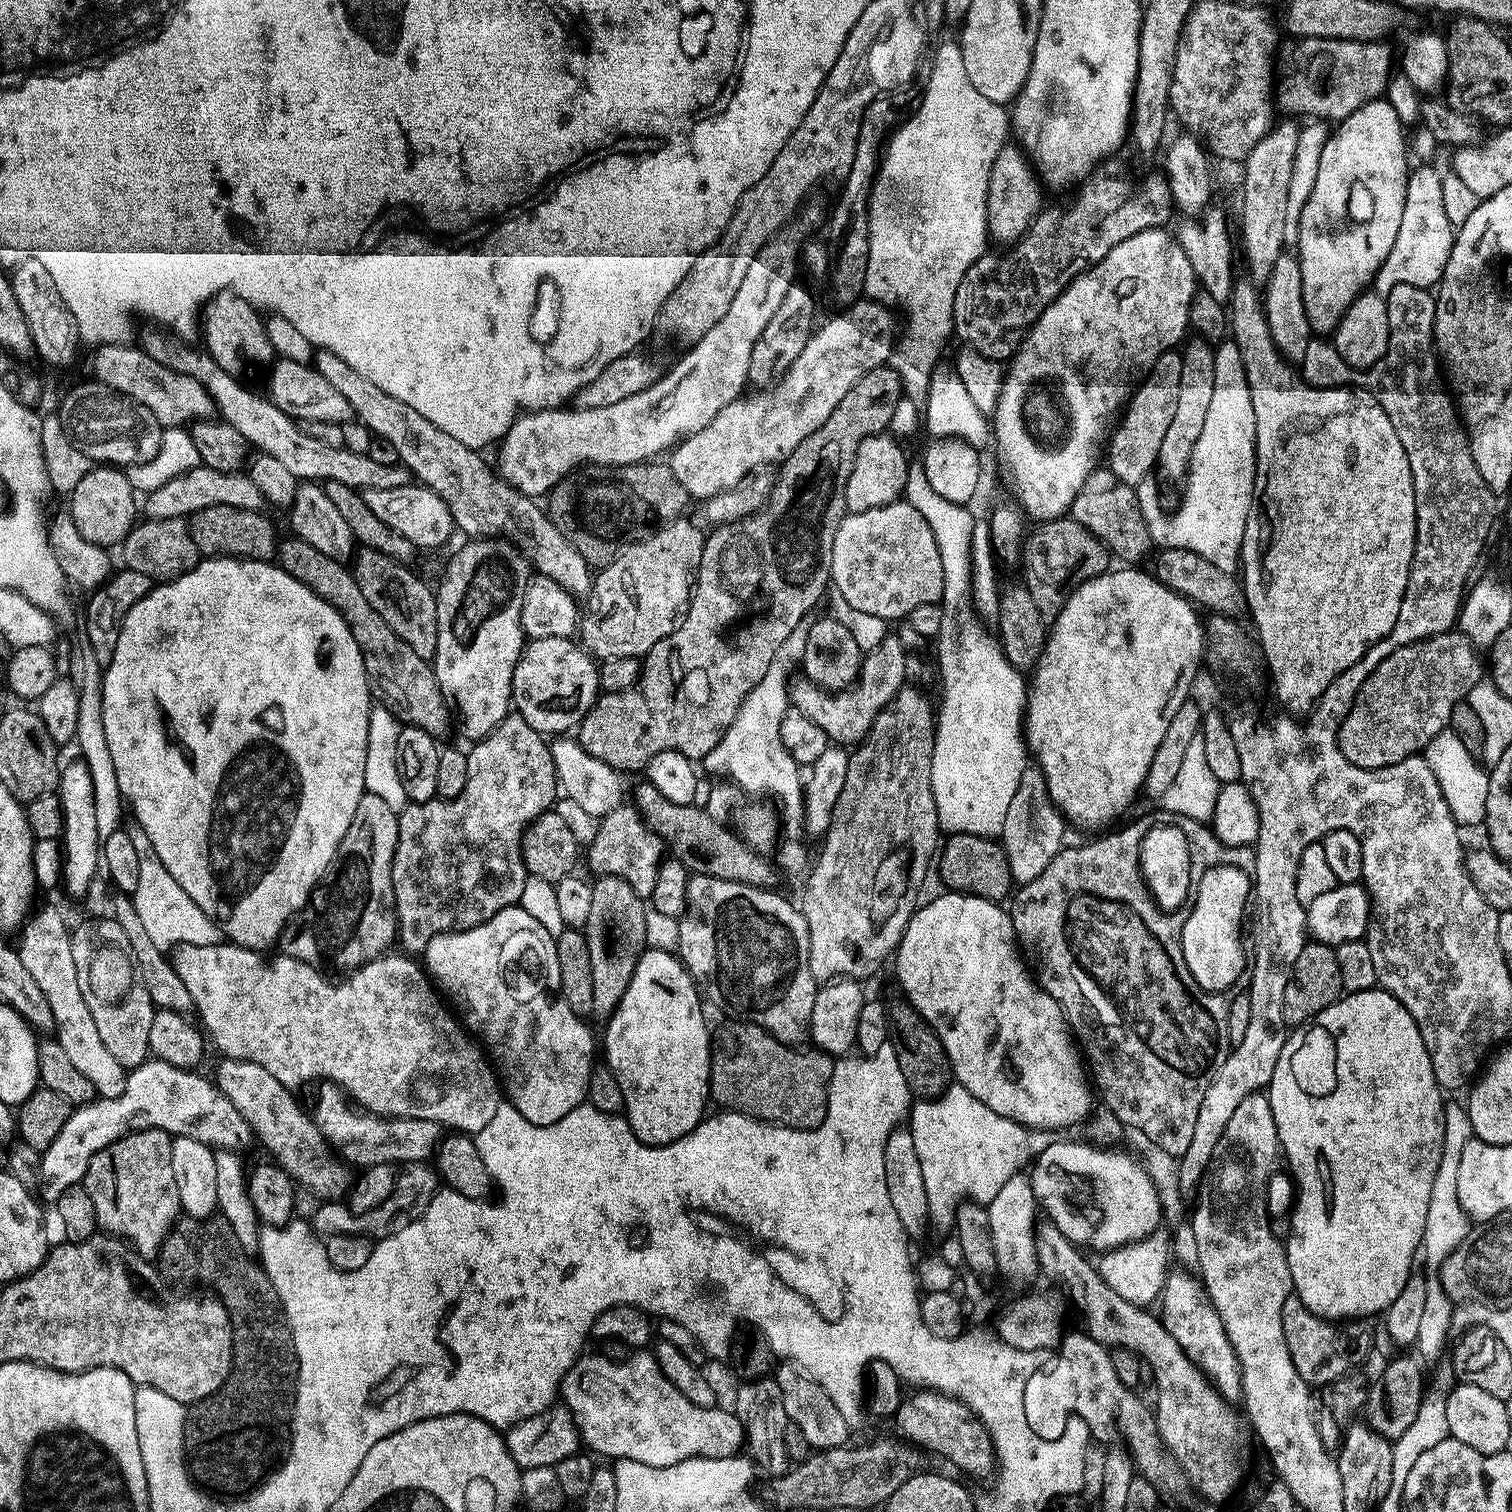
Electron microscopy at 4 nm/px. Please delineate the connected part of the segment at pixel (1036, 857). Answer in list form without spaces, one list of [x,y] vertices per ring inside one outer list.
[[[1030,766],[1022,774],[1022,783],[1018,786],[1013,801],[1010,802],[1010,810],[1006,810],[1004,829],[999,834],[1013,881],[1017,885],[1023,886],[1034,882],[1034,878],[1038,878],[1038,874],[1042,874],[1042,870],[1050,866],[1052,859],[1065,847],[1064,827],[1066,821],[1060,809],[1048,796],[1044,775],[1040,773],[1039,768]]]

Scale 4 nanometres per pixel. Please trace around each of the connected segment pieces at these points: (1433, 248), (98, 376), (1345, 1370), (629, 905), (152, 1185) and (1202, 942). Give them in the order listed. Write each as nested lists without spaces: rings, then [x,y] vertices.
[[[1423,128],[1417,130],[1413,140],[1412,137],[1410,140],[1410,152],[1414,160],[1416,158],[1426,166],[1413,167],[1409,171],[1402,223],[1390,254],[1373,279],[1373,289],[1383,297],[1387,297],[1395,285],[1433,289],[1439,283],[1449,260],[1455,240],[1454,228],[1466,222],[1481,202],[1481,197],[1473,193],[1455,173],[1446,173],[1442,180],[1439,172],[1432,167],[1438,158],[1440,145],[1431,132]]]
[[[119,342],[99,345],[95,349],[95,379],[111,389],[113,393],[125,395],[134,400],[139,407],[150,410],[164,428],[181,427],[215,415],[215,403],[198,380],[162,365],[150,357],[142,347],[134,346],[119,344]]]
[[[1294,1294],[1286,1298],[1282,1306],[1282,1330],[1286,1334],[1286,1346],[1290,1350],[1290,1358],[1294,1362],[1294,1370],[1309,1386],[1323,1386],[1339,1376],[1347,1376],[1349,1372],[1359,1369],[1360,1363],[1368,1356],[1372,1348],[1372,1332],[1364,1322],[1333,1322],[1316,1316]]]
[[[600,876],[597,881],[592,884],[590,918],[586,918],[586,926],[582,931],[590,950],[590,972],[594,978],[594,1002],[591,1011],[600,1016],[612,1016],[619,1009],[620,999],[630,986],[640,955],[646,950],[644,939],[648,936],[648,920],[644,917],[645,901],[637,896],[635,890],[621,876]]]
[[[147,1128],[141,1132],[131,1132],[121,1140],[115,1140],[95,1152],[84,1175],[82,1186],[94,1202],[96,1223],[105,1233],[127,1242],[133,1252],[145,1258],[152,1258],[159,1253],[173,1224],[181,1215],[178,1184],[174,1182],[174,1166],[170,1166],[170,1150],[173,1137],[157,1128]]]
[[[1214,864],[1205,867],[1200,873],[1194,888],[1194,899],[1191,901],[1192,909],[1180,935],[1180,945],[1186,966],[1190,966],[1190,974],[1198,986],[1207,992],[1224,994],[1246,972],[1240,923],[1244,920],[1244,907],[1247,904],[1249,907],[1254,884],[1247,871],[1233,864]]]

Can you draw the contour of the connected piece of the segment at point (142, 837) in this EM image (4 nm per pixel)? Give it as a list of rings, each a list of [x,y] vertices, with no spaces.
[[[133,823],[127,829],[130,842],[133,843],[134,851],[138,854],[138,886],[131,893],[134,910],[137,912],[139,921],[150,936],[150,941],[161,950],[171,950],[177,944],[193,944],[194,946],[210,946],[219,944],[222,934],[218,928],[208,919],[208,916],[198,910],[198,906],[174,882],[174,878],[162,866],[160,859],[154,854],[154,846],[150,846],[150,840],[142,830],[142,826]]]

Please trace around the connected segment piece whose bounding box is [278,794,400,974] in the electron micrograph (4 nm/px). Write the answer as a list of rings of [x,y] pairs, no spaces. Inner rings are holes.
[[[363,795],[358,802],[358,810],[354,810],[354,822],[350,822],[350,830],[342,838],[336,848],[336,856],[327,865],[324,878],[312,891],[312,898],[301,907],[291,926],[285,927],[280,934],[278,948],[285,957],[302,960],[317,970],[337,968],[344,974],[352,974],[363,969],[364,965],[378,960],[389,951],[388,948],[398,940],[396,922],[396,899],[392,889],[392,863],[394,850],[398,846],[397,813],[392,812],[380,798]]]

